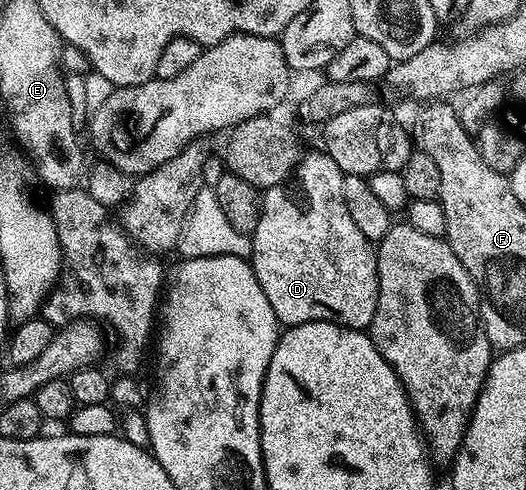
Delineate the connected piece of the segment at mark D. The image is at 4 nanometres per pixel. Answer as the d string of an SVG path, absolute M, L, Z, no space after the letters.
M326 152L308 153L295 168L293 177L282 186L271 186L262 195L263 211L254 234L250 235L252 252L249 257L257 284L269 299L277 320L284 327L306 322L335 322L350 330L370 327L377 308L377 250L357 229L357 224L345 208L341 189L344 172Z

